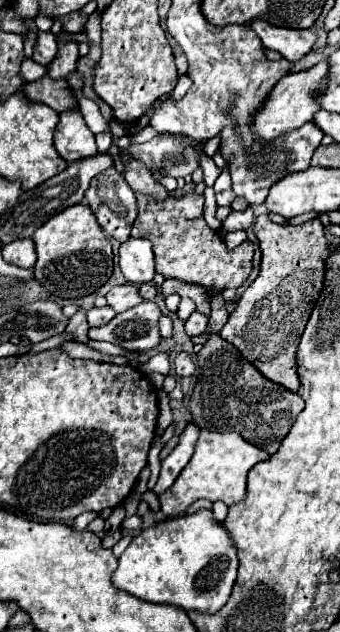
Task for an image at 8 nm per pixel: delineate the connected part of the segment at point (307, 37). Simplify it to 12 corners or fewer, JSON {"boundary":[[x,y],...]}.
{"boundary":[[252,19],[266,49],[288,61],[304,57],[316,41],[312,29],[274,27]]}

